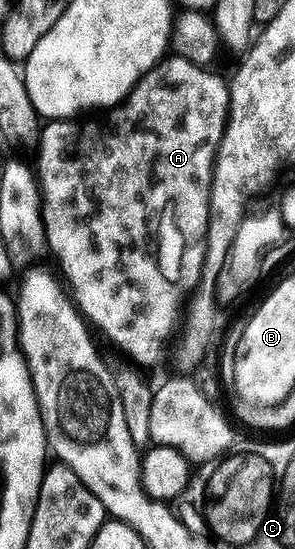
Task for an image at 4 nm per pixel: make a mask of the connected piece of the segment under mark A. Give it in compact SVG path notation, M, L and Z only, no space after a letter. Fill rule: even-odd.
M170 54L147 70L119 104L105 109L101 114L94 114L89 118L51 120L41 125L36 154L42 194L42 221L48 250L58 259L64 280L66 275L65 283L72 293L78 311L126 352L133 348L142 348L144 355L156 355L161 350L162 343L173 334L174 323L177 320L179 323L184 301L191 295L194 285L202 276L202 263L206 257L206 231L210 225L210 187L214 177L214 159L218 156L218 147L226 129L226 116L230 112L230 89L227 81L221 80L216 73L210 71L214 70L188 62L183 56Z

